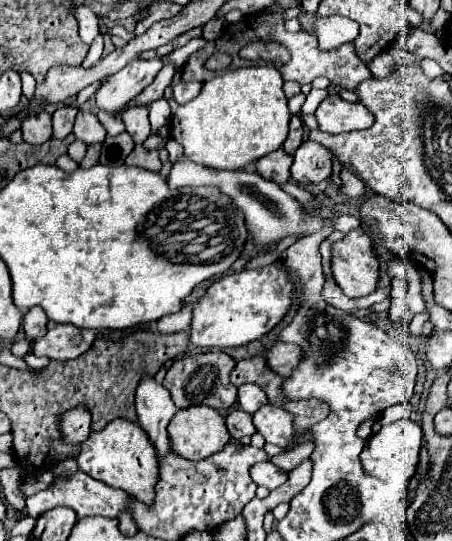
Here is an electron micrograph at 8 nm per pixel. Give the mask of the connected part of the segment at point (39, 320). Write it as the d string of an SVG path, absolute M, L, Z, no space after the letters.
M34 307L24 315L22 327L30 339L40 339L42 335L46 335L46 325L48 325L48 317L42 311L42 307Z

